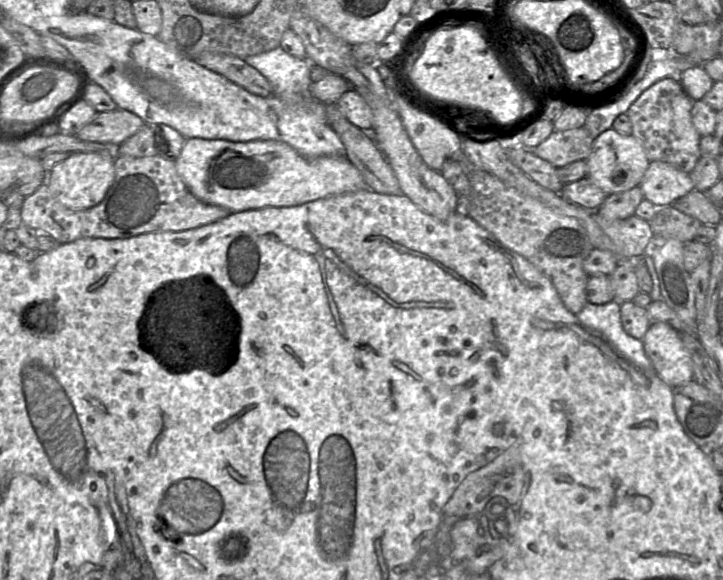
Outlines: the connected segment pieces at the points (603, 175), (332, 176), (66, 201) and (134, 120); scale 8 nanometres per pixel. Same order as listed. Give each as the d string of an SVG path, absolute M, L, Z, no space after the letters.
M612 127L594 139L591 153L586 161L588 166L587 177L607 195L624 192L640 185L650 163L637 138L632 134L623 135Z
M189 138L175 164L179 176L196 198L226 208L231 213L298 206L367 188L361 172L345 156L308 159L289 144L276 140L232 142Z
M74 152L56 164L47 174L46 184L54 196L69 209L86 210L98 205L115 178L114 160L96 152Z
M117 108L97 113L96 117L75 134L81 140L122 144L140 130L145 122L133 112Z

